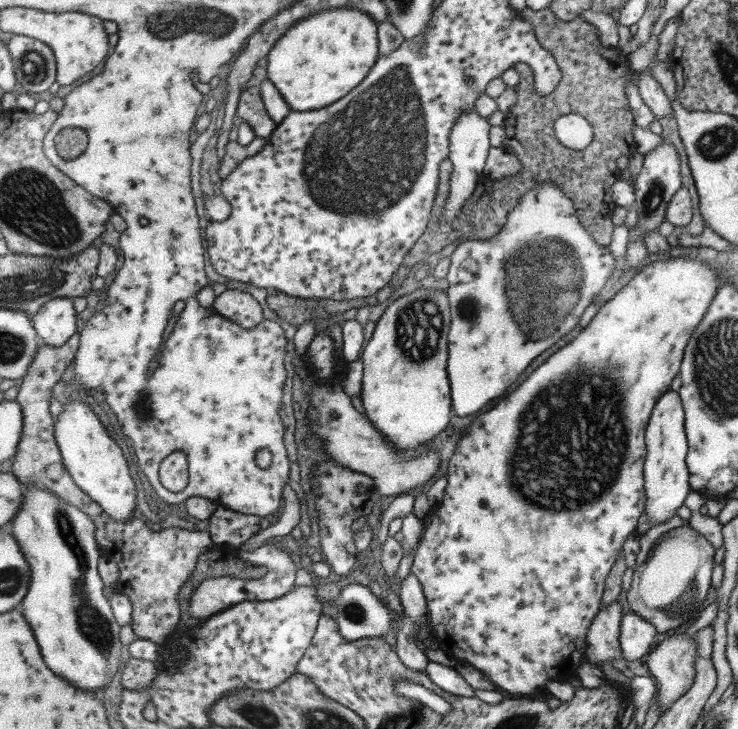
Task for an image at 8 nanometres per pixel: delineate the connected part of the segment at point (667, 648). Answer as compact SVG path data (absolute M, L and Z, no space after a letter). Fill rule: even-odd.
M683 629L671 634L662 642L658 642L646 656L648 671L657 681L657 695L655 702L661 707L661 711L667 711L667 707L683 696L688 688L692 686L695 678L695 660L697 659L697 642L693 641L695 636L685 635Z

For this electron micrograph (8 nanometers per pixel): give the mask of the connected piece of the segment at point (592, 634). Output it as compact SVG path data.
M615 600L611 605L602 604L601 611L588 632L587 660L598 664L623 659L619 642L623 618L621 602Z

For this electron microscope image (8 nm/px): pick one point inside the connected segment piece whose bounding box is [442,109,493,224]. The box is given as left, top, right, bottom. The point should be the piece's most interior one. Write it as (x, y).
(470, 146)

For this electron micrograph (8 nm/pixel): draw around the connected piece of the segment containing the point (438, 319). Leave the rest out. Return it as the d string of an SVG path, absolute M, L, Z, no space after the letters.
M417 288L397 298L377 322L371 340L362 351L364 364L362 402L369 420L394 448L415 450L427 440L437 438L451 422L451 386L447 372L447 336L451 326L448 293L433 288Z

